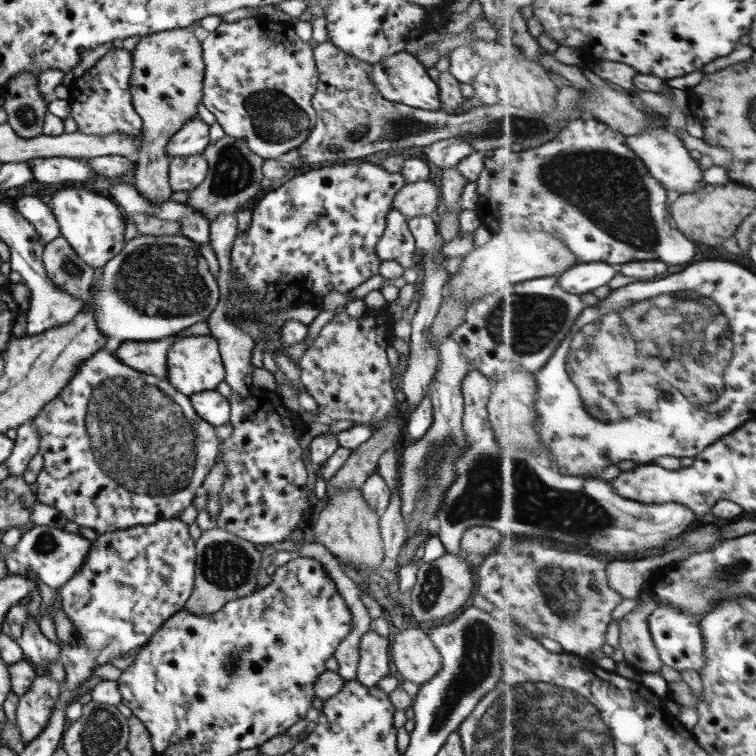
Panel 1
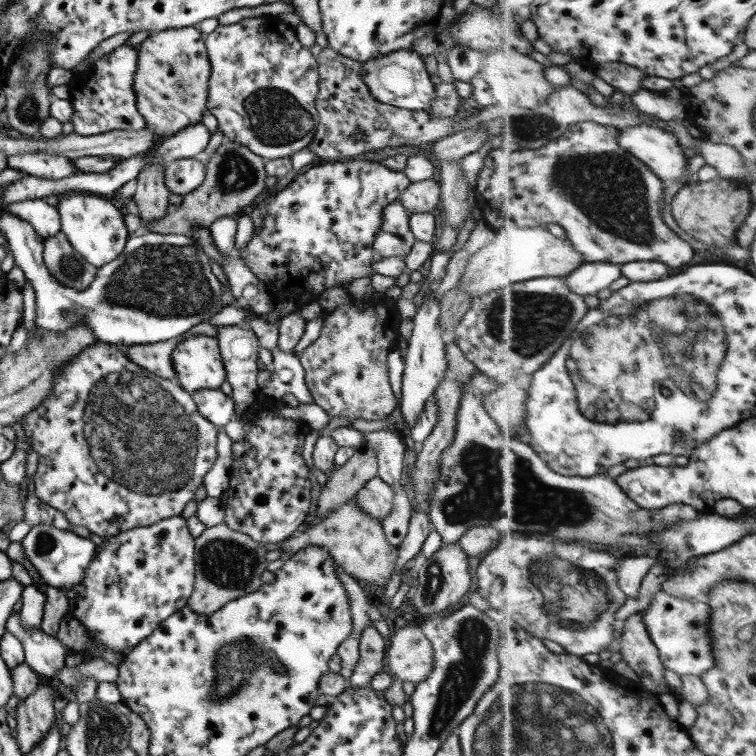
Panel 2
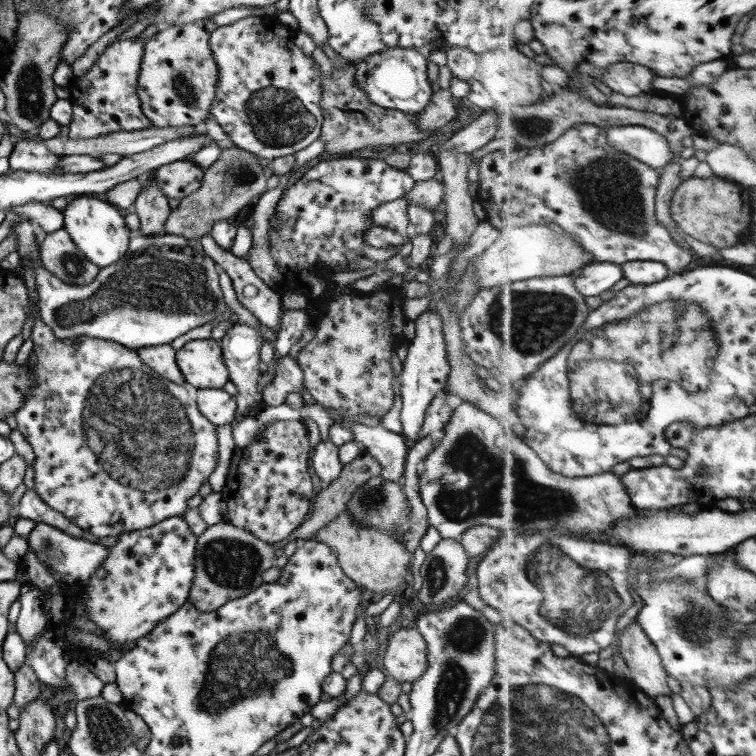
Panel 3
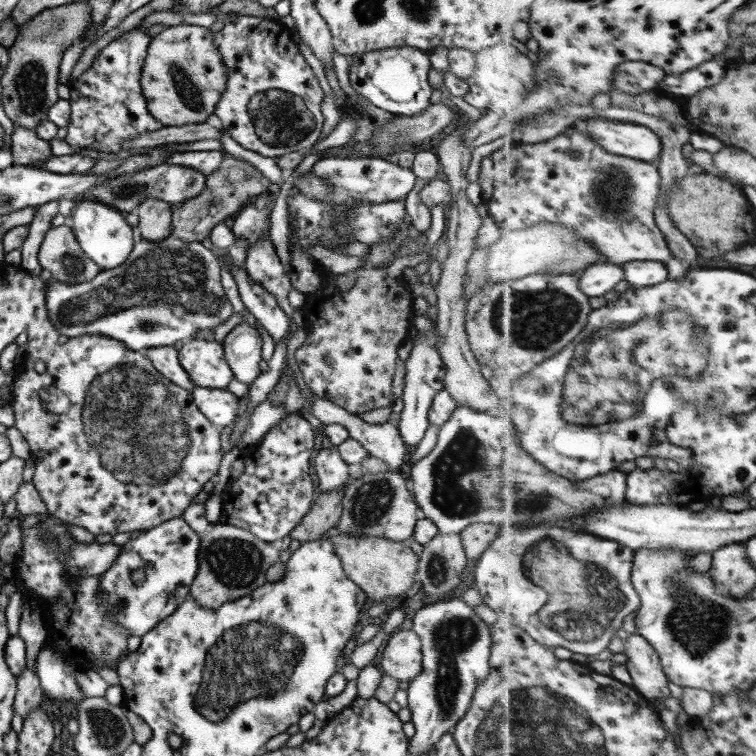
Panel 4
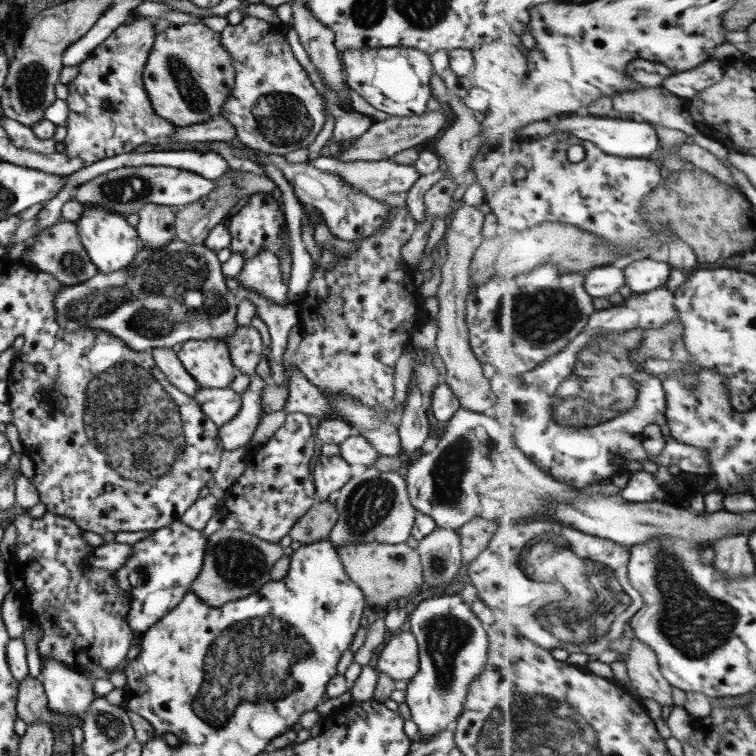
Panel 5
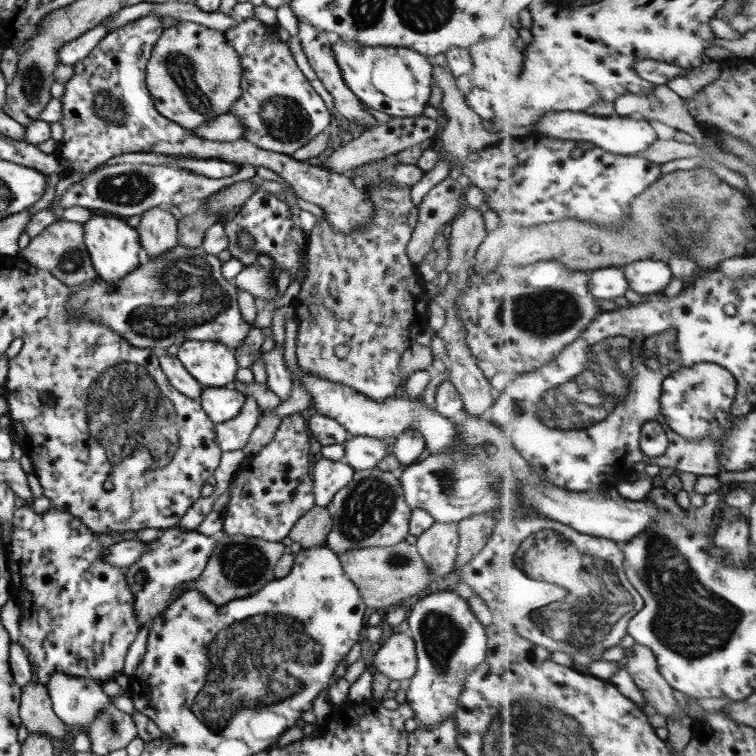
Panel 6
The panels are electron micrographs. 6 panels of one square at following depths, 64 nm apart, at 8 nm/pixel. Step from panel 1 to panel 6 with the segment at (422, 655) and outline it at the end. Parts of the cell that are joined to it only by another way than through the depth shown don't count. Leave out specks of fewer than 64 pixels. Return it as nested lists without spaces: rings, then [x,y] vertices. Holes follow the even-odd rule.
[[[408,632],[390,636],[374,654],[373,671],[384,674],[390,680],[405,683],[415,676],[416,670],[416,644]]]

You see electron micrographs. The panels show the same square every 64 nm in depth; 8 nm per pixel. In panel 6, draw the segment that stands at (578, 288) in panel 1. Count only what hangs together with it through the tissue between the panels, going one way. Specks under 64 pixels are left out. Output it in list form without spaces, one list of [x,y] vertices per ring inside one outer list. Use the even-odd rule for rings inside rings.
[[[606,268],[606,270],[592,272],[592,293],[602,300],[622,298],[628,294],[630,288],[630,280],[620,268]]]

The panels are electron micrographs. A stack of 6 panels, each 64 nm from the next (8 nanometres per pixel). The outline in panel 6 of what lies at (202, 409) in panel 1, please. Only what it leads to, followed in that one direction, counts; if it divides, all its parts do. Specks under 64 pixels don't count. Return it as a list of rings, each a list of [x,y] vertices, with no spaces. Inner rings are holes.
[[[226,386],[204,387],[199,400],[207,416],[219,424],[239,416],[247,398],[236,389]]]

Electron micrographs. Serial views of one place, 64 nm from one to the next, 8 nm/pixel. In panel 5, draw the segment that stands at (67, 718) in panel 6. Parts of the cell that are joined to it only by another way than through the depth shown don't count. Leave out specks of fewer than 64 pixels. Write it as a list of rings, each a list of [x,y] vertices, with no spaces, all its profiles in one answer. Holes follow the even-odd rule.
[[[41,660],[41,675],[48,706],[58,714],[84,719],[86,710],[100,697],[90,679],[69,670],[58,660]]]

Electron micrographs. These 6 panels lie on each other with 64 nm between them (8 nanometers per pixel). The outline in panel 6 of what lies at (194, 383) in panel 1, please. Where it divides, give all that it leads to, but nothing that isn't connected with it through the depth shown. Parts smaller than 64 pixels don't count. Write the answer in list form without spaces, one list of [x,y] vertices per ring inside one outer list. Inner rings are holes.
[[[184,341],[176,355],[203,387],[231,386],[239,369],[235,353],[224,343]]]

